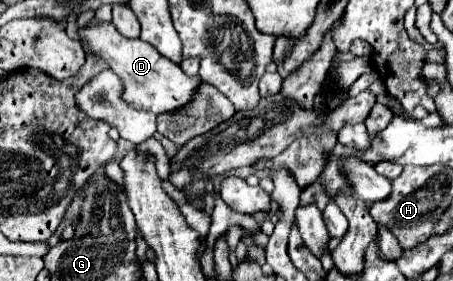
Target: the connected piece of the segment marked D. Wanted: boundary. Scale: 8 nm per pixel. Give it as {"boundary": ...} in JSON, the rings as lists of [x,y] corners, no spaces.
{"boundary":[[[92,19],[76,31],[80,41],[88,45],[88,51],[98,59],[106,61],[110,71],[114,71],[122,79],[122,99],[136,109],[152,113],[174,111],[182,107],[192,97],[194,89],[200,85],[200,79],[188,79],[188,75],[184,75],[176,63],[164,59],[150,43],[144,43],[142,39],[124,37],[116,31],[116,27],[110,21]]]}

